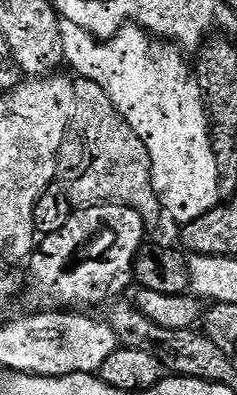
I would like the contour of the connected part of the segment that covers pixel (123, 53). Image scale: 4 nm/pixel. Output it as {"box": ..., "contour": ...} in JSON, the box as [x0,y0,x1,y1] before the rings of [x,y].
{"box":[60,20,221,225],"contour":[[[63,20],[60,25],[64,63],[72,66],[79,78],[89,79],[102,89],[114,101],[114,109],[142,137],[152,162],[152,184],[160,198],[165,216],[168,215],[183,225],[202,217],[202,213],[213,211],[221,202],[218,185],[218,161],[214,161],[212,138],[208,132],[208,112],[204,110],[204,98],[194,74],[191,62],[184,60],[185,52],[171,41],[157,39],[149,35],[139,25],[122,28],[113,39],[98,40],[86,29],[74,25],[74,21]]]}

